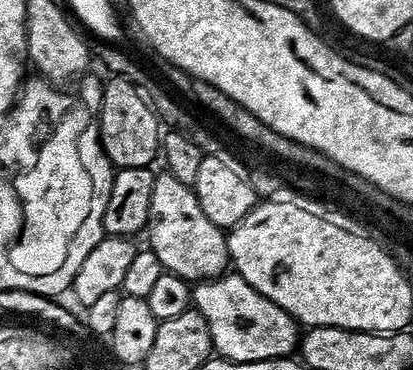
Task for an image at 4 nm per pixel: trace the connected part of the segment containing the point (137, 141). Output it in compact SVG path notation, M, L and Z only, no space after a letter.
M115 75L106 80L105 87L103 83L99 91L101 107L99 103L97 111L101 147L114 168L150 166L154 162L152 159L158 158L163 138L163 127L157 112L138 87L124 79L122 75Z

